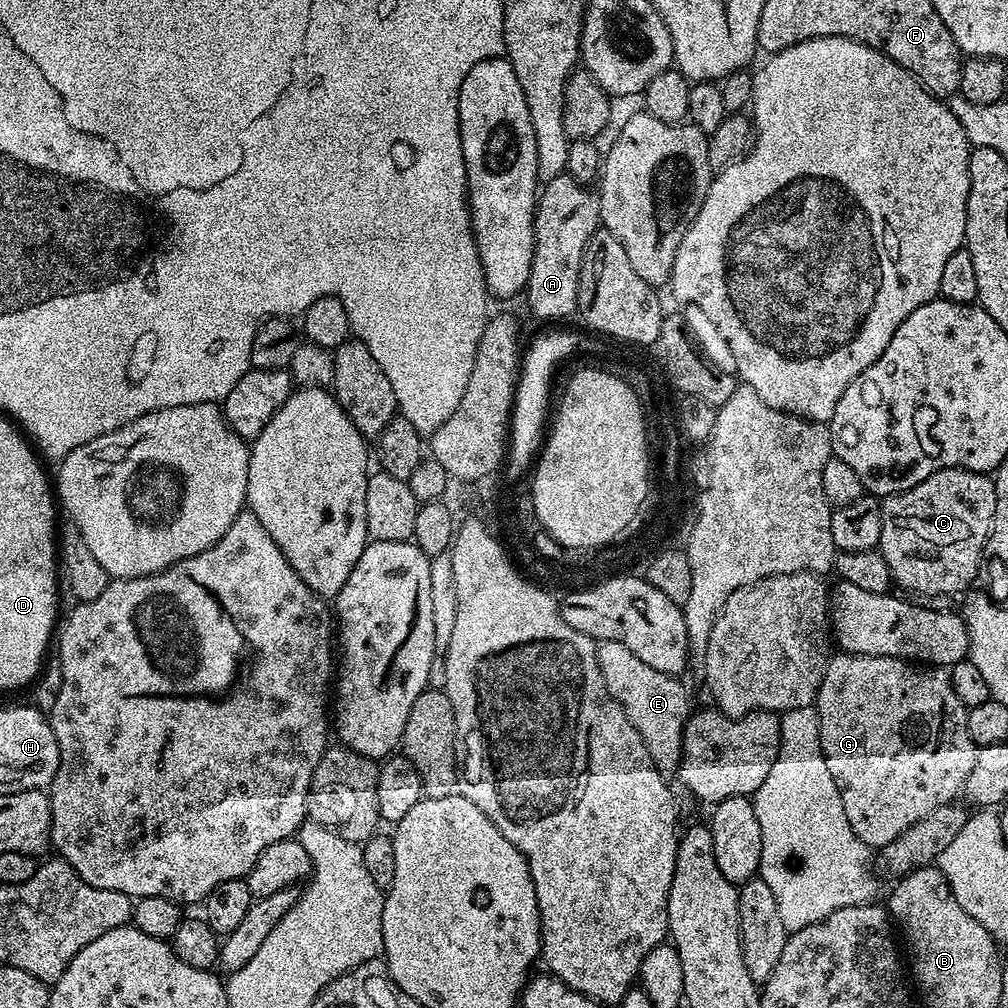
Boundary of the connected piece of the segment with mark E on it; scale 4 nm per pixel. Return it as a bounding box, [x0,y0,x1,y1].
[596,641,690,774]

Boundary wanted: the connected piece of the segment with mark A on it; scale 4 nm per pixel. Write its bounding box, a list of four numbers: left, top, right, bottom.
[526,174,600,320]

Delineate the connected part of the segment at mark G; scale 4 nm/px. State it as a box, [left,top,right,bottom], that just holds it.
[814,651,978,850]

